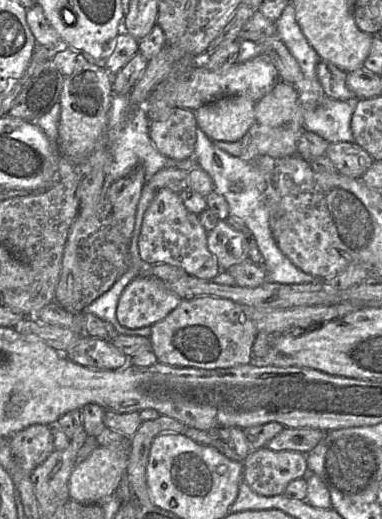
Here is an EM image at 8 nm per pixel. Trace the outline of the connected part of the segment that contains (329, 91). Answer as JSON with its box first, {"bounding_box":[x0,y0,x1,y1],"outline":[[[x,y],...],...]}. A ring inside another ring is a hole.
{"bounding_box":[316,59,355,101],"outline":[[[320,59],[316,66],[318,81],[325,97],[338,101],[353,101],[355,96],[346,85],[347,72]]]}

